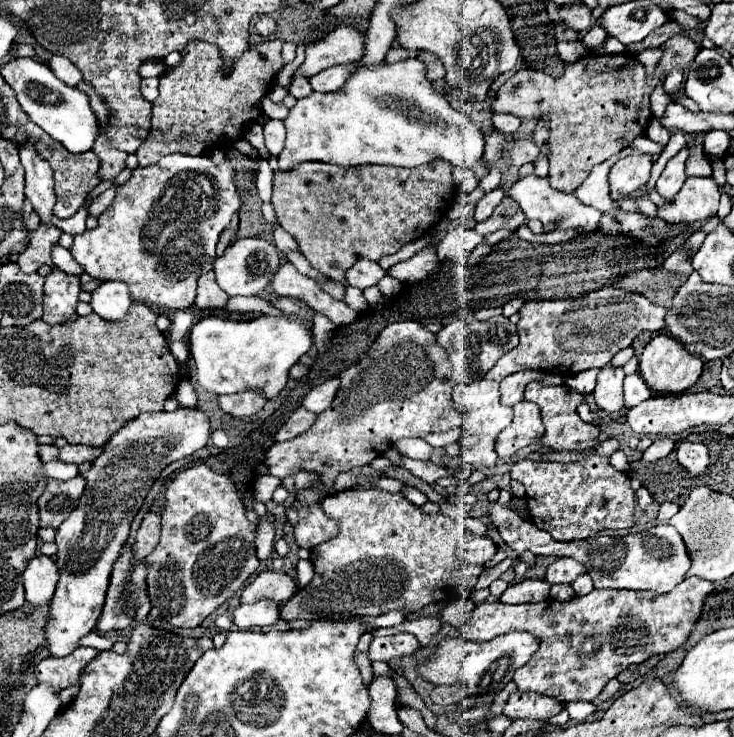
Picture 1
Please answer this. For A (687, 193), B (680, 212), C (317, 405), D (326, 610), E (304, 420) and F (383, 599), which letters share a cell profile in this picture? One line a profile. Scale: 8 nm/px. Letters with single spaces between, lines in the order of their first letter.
A B
C
D F
E

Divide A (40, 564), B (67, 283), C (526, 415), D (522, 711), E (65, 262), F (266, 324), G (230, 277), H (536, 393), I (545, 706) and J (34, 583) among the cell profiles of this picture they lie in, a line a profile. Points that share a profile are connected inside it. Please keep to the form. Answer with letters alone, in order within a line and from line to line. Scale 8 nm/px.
A J
B
C
D I
E
F
G
H

